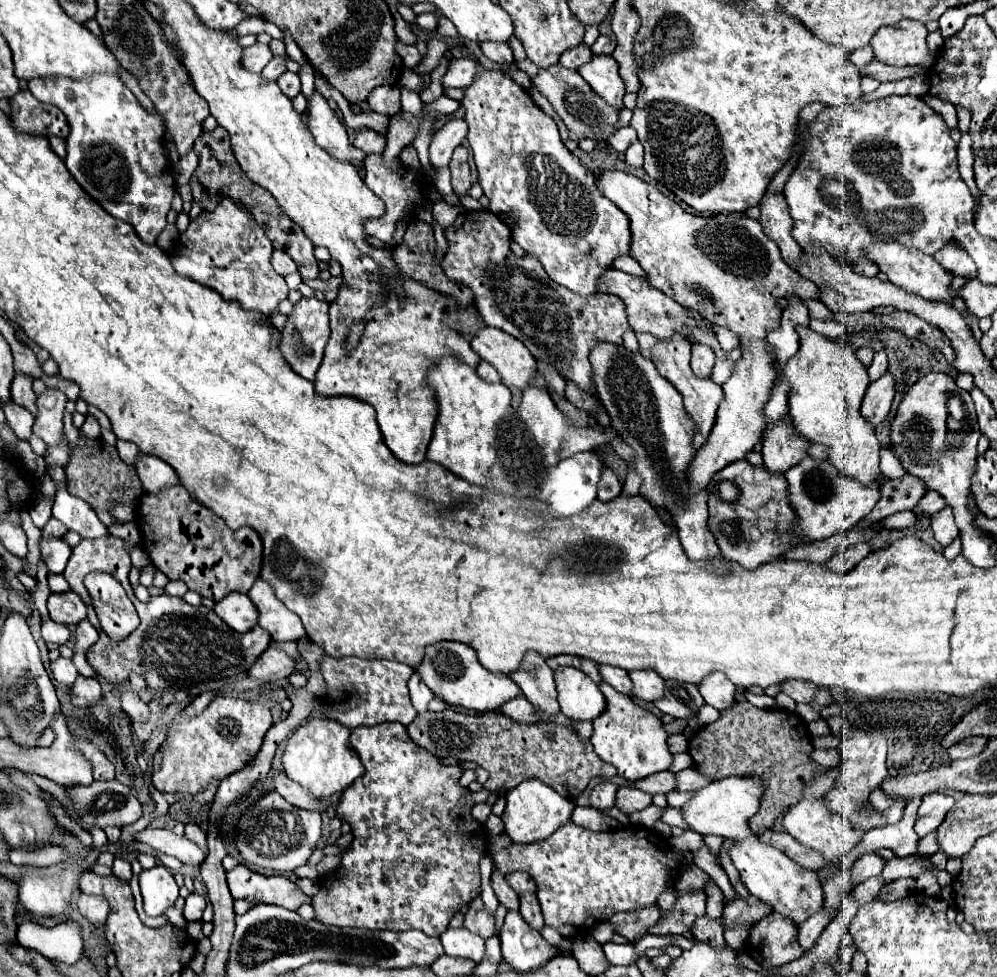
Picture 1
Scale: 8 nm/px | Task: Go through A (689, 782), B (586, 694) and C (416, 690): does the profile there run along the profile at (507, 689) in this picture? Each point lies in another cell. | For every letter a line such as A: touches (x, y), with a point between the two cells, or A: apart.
A: apart
B: apart
C: touches (424, 682)

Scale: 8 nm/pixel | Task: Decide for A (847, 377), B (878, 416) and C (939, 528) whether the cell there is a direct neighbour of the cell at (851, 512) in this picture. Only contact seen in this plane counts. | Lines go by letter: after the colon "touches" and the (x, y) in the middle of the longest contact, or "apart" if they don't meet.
A: touches (850, 477)
B: apart
C: apart

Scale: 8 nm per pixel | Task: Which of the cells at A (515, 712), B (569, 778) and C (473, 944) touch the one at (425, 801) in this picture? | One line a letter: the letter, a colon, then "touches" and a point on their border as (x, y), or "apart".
A: apart
B: touches (419, 745)
C: touches (443, 932)

